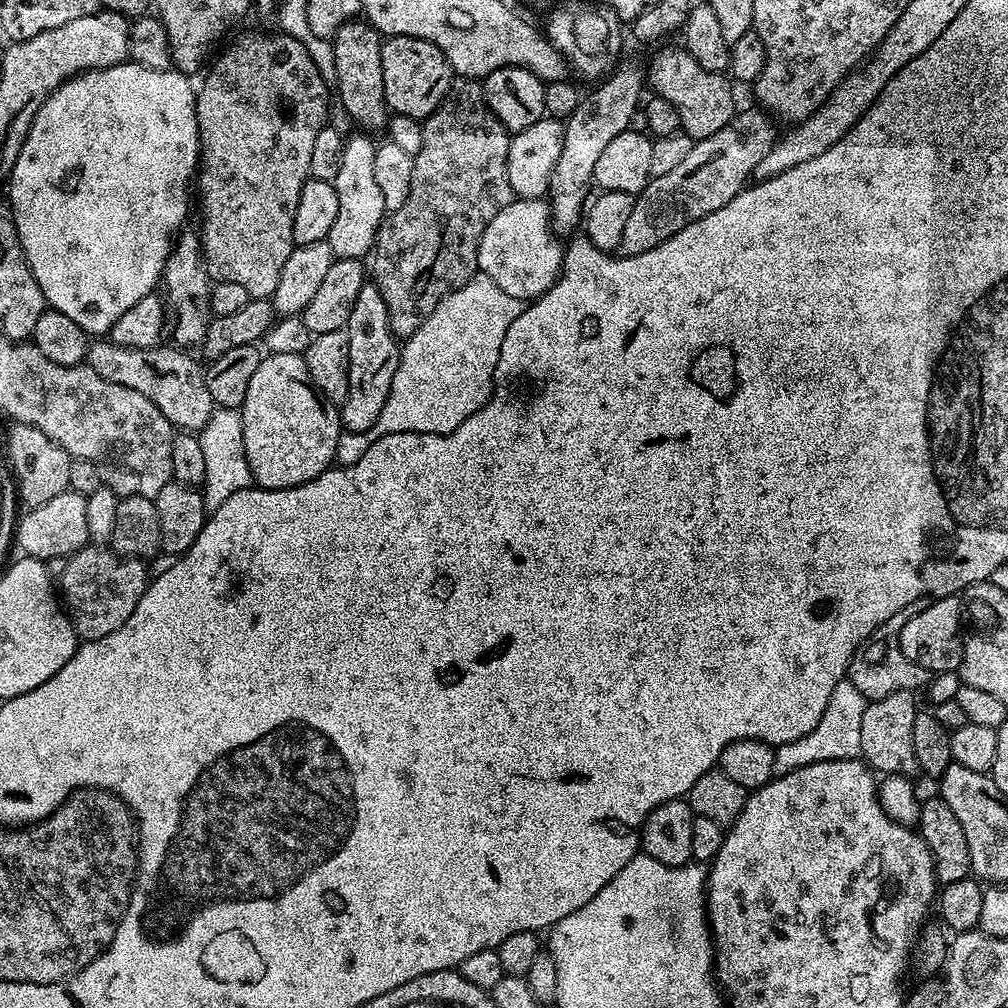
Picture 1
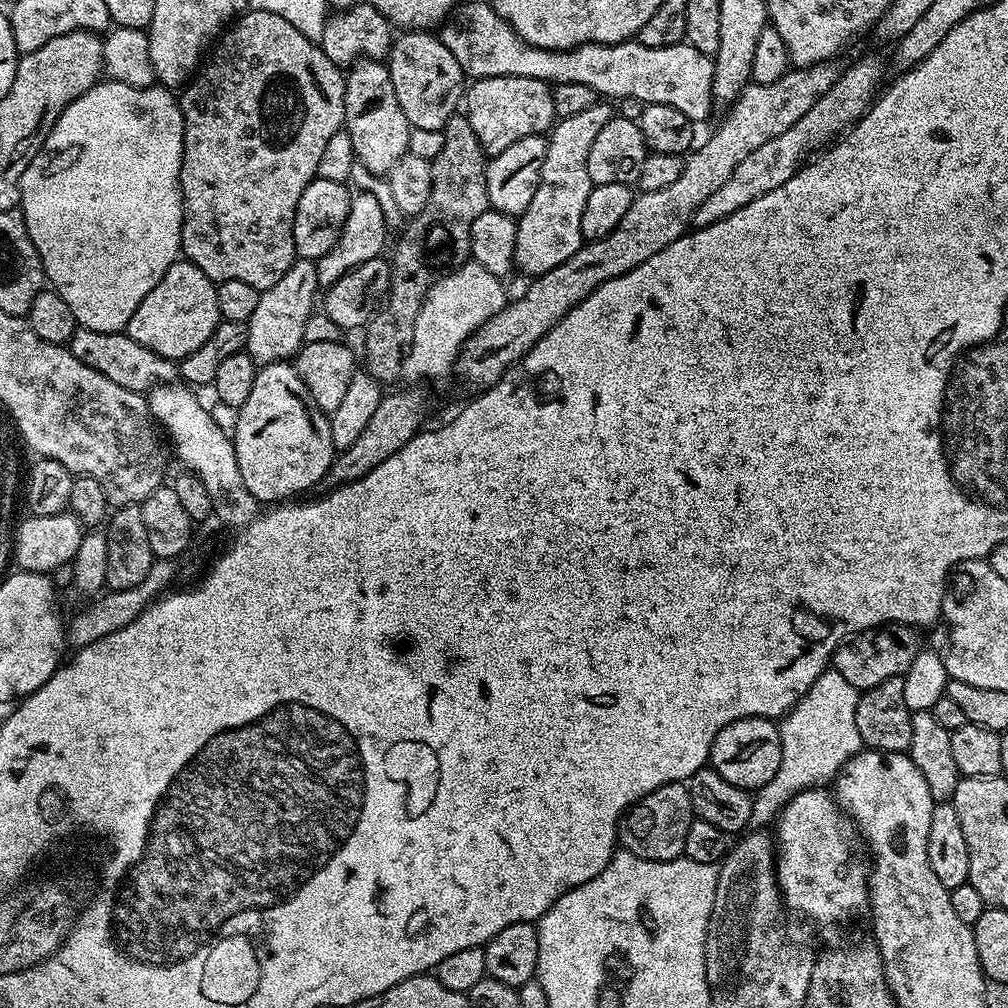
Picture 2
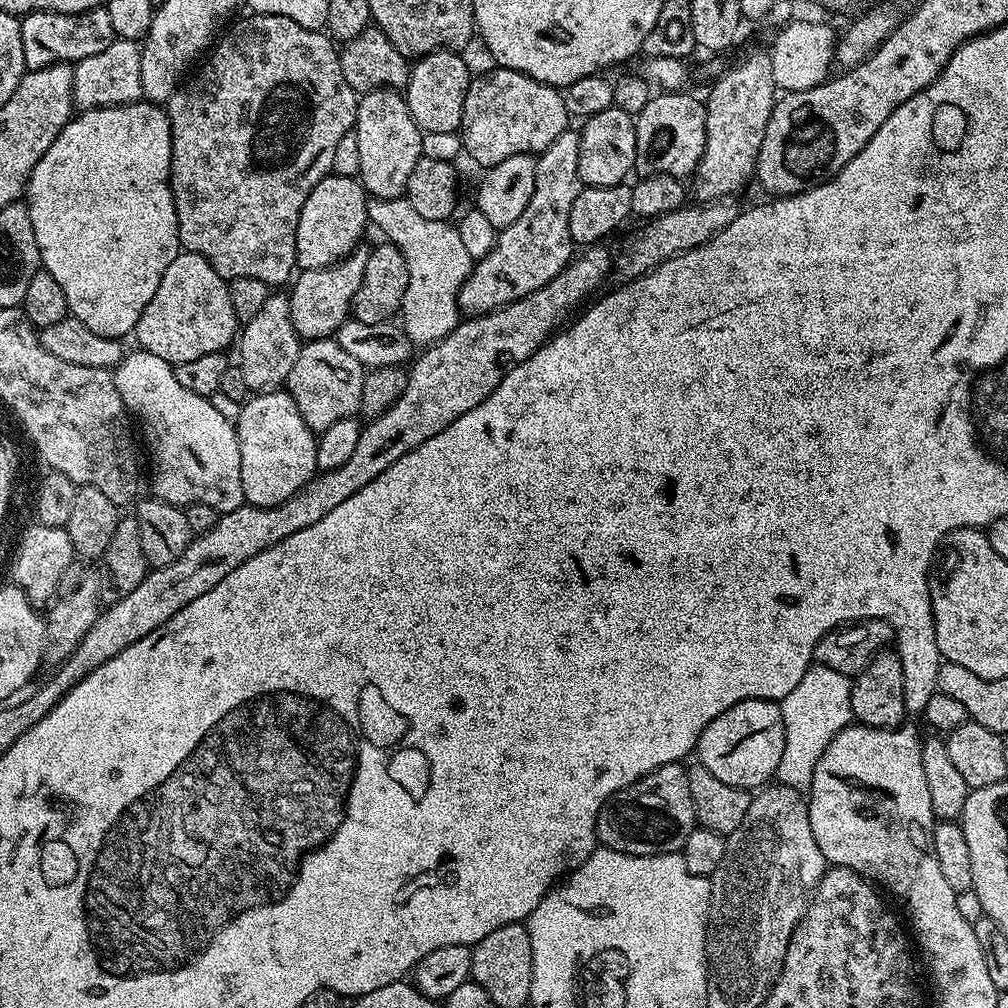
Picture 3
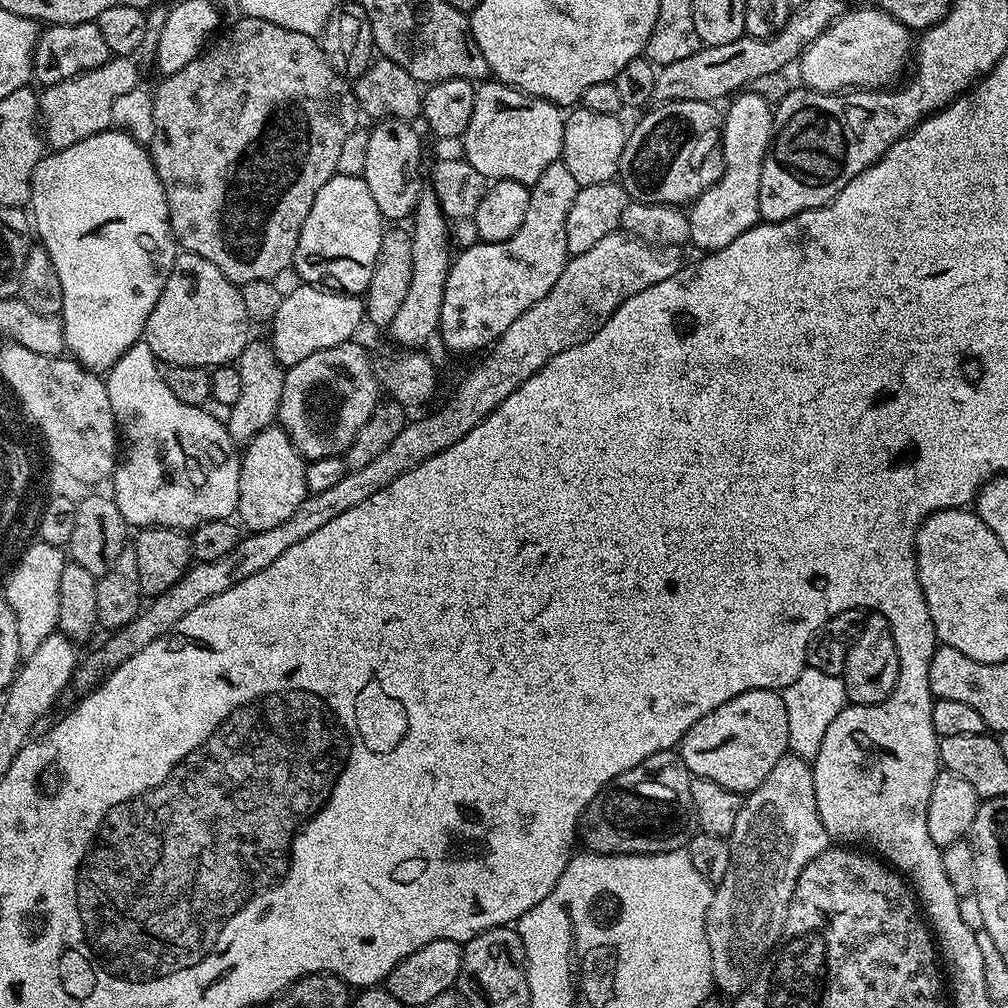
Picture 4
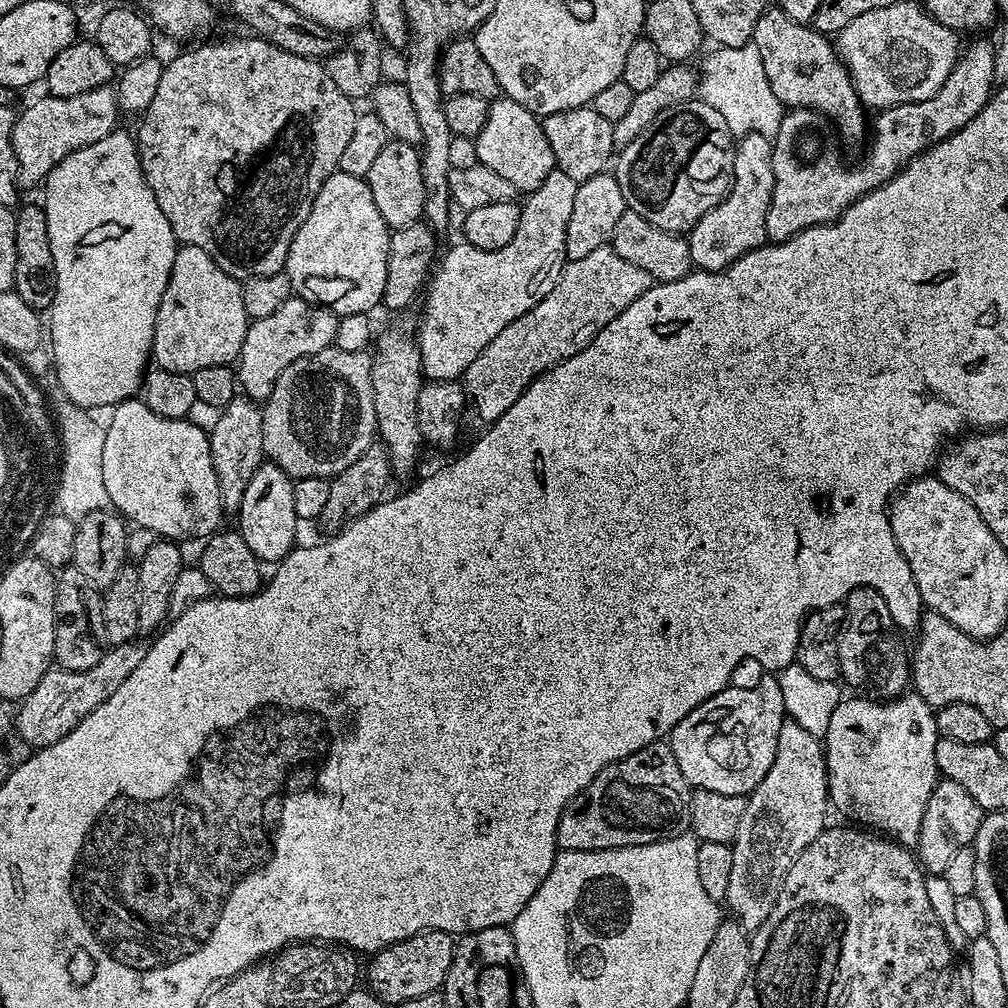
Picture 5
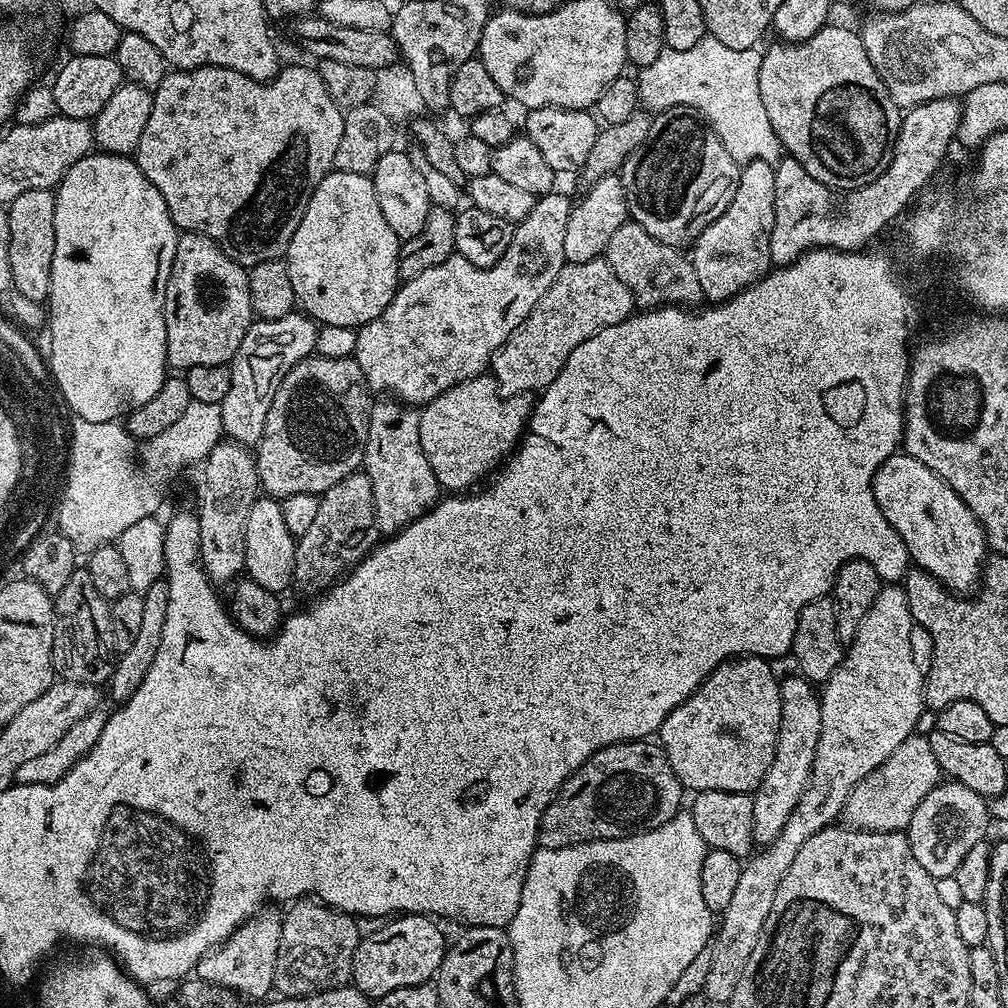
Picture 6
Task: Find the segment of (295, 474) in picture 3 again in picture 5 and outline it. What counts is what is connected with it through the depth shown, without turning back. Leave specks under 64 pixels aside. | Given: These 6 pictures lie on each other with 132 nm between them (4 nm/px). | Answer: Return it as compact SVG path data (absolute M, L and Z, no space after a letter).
M271 462L260 465L259 470L250 478L246 494L242 494L238 519L240 537L254 550L256 559L261 562L279 562L292 551L296 540L298 521L294 514L294 486L292 477Z

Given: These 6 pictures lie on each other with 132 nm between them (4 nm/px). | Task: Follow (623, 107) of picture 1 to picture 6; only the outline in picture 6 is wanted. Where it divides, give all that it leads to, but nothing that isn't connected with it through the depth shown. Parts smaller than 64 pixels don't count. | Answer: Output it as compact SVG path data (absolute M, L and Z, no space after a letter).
M553 190L537 199L534 210L512 229L510 246L506 254L492 268L479 268L466 258L453 255L438 266L430 266L418 278L403 281L394 298L378 318L366 322L356 334L354 358L364 371L369 389L376 394L387 394L413 406L429 404L456 384L485 375L492 363L492 355L500 349L522 326L534 306L550 290L558 270L566 263L562 246L566 235L566 222L573 201L567 200L560 190Z

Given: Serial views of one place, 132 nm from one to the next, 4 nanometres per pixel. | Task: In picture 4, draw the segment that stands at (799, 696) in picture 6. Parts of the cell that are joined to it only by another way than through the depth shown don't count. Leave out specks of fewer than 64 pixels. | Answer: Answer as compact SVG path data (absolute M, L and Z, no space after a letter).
M791 754L778 758L774 770L766 774L754 791L747 793L738 822L734 822L734 830L727 842L730 846L730 870L726 870L726 878L715 885L712 893L706 914L706 942L710 946L713 985L717 989L720 987L728 998L735 998L752 983L760 965L780 940L786 910L802 870L806 870L806 866L830 846L826 828L818 818L812 764Z

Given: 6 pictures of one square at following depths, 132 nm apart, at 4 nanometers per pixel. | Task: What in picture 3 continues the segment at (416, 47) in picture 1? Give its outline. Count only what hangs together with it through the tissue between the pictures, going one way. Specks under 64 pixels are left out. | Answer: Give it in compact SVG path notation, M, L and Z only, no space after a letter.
M441 50L421 56L411 65L402 95L421 133L454 132L463 125L466 94L474 76L468 73L468 64L460 56L456 50Z

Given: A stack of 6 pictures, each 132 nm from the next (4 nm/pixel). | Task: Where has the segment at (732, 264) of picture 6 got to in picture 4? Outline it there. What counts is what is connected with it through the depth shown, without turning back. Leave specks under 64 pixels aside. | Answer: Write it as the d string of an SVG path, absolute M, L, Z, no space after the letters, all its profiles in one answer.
M744 90L733 95L727 104L728 109L725 107L722 112L720 129L720 149L724 155L724 169L718 182L714 182L714 186L710 186L699 198L693 200L686 212L691 243L693 245L696 243L698 247L704 248L700 250L705 253L717 252L730 246L730 242L734 242L734 238L746 234L746 230L761 223L758 210L758 185L762 183L762 162L766 158L768 147L772 145L774 108L764 96L759 96L755 90Z

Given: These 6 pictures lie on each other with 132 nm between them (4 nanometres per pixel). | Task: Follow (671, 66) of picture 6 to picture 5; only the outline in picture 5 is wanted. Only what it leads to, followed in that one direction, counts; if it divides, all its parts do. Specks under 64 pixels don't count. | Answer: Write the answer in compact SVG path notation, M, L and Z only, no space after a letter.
M752 43L743 44L737 48L717 47L704 60L704 65L698 68L698 96L705 100L722 118L726 118L726 126L731 130L733 137L739 138L750 132L757 132L763 136L775 137L778 126L785 114L785 107L774 98L774 90L770 90L770 82L766 78L766 66L762 66L762 54Z

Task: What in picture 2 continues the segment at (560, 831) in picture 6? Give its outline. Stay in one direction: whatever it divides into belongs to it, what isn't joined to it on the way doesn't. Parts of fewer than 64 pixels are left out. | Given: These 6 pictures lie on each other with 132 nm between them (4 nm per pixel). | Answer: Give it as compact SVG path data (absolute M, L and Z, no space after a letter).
M687 783L658 786L620 817L618 844L623 851L647 860L679 860L694 819Z

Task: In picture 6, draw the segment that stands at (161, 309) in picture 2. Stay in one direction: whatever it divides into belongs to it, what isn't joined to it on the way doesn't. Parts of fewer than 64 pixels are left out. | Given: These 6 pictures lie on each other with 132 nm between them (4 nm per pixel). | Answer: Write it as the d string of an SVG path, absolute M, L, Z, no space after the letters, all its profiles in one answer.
M197 232L183 233L176 241L174 262L166 286L164 317L169 369L228 364L246 330L254 323L248 268L231 260L210 238Z

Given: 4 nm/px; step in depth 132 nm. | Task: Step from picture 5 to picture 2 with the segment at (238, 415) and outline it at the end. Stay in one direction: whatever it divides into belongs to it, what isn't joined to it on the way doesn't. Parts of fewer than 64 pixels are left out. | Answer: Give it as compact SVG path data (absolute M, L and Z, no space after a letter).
M297 260L292 263L290 270L274 282L258 298L258 307L248 319L248 342L246 351L257 365L278 364L288 362L304 347L306 322L312 316L314 305L312 299L321 287L318 282L318 270L315 260Z

